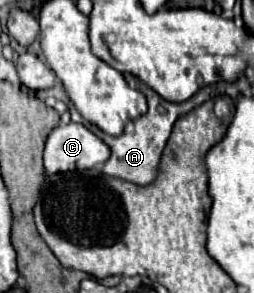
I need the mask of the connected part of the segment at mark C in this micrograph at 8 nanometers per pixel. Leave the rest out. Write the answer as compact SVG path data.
M80 123L56 127L46 141L44 167L50 173L90 169L110 157L110 147Z

